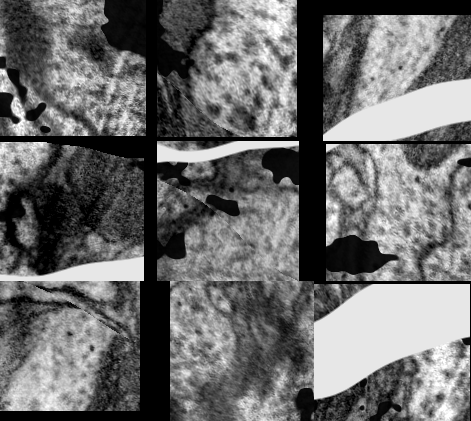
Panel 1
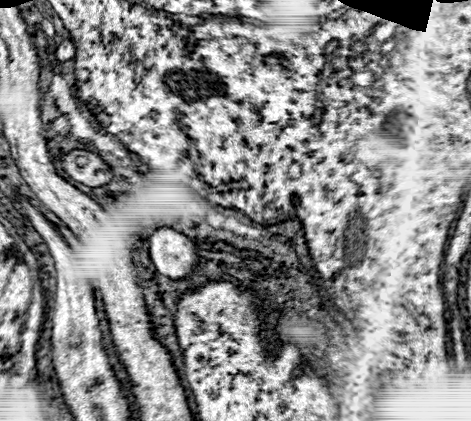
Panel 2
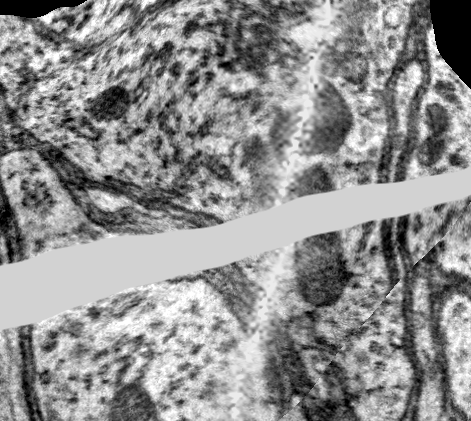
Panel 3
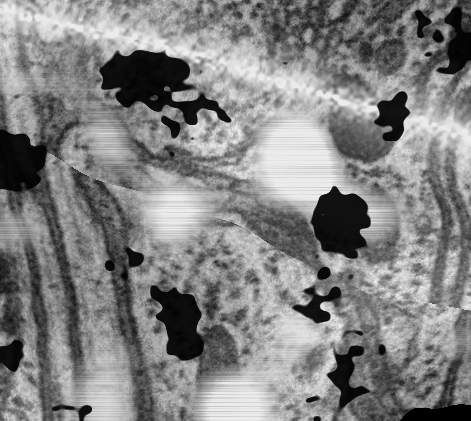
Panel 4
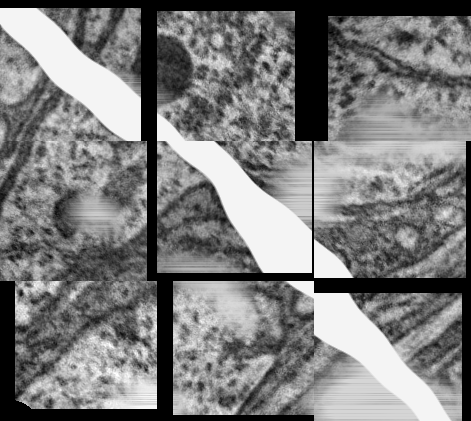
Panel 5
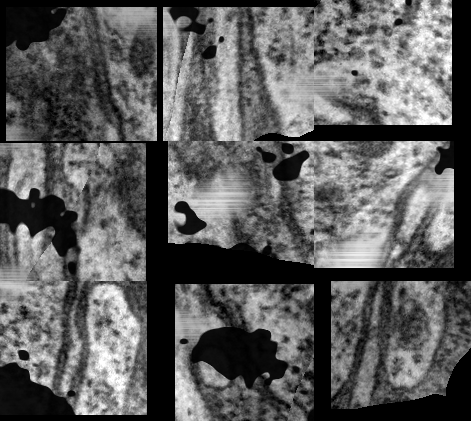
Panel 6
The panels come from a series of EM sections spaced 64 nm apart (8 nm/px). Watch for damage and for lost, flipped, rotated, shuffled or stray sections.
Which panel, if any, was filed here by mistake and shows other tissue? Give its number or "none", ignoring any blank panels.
1

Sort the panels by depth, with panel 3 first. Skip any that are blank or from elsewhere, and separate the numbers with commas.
3, 4, 5, 2, 6

